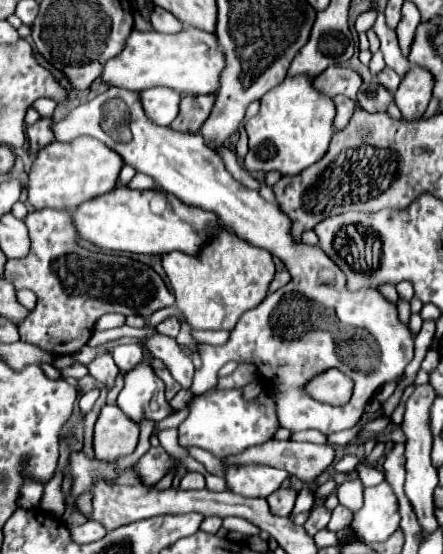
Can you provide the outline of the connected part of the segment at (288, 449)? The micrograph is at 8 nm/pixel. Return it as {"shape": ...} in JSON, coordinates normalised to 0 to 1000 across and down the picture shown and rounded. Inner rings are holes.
{"shape":[[[600,796],[591,803],[573,803],[573,807],[560,807],[551,810],[546,818],[537,821],[519,821],[510,829],[501,829],[506,843],[519,843],[519,839],[564,839],[564,836],[578,836],[578,839],[605,839],[605,843],[623,843],[623,847],[641,847],[650,850],[655,857],[673,861],[682,868],[682,883],[673,890],[673,901],[668,901],[668,912],[664,912],[664,926],[682,926],[682,922],[695,922],[709,908],[709,890],[713,890],[713,868],[718,861],[749,839],[754,832],[754,807],[749,803],[709,803],[709,800],[668,800],[668,796]]]}

